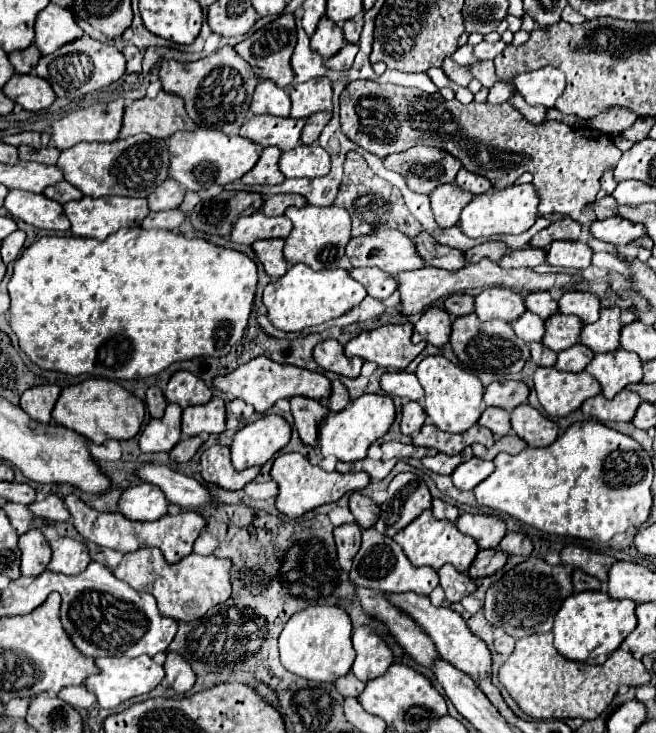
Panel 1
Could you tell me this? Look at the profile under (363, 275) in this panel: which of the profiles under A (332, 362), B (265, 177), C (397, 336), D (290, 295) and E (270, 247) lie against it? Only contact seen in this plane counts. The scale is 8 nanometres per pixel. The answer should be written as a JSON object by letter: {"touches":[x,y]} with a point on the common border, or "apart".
{"A":"apart","B":"apart","C":"apart","D":{"touches":[358,282]},"E":"apart"}

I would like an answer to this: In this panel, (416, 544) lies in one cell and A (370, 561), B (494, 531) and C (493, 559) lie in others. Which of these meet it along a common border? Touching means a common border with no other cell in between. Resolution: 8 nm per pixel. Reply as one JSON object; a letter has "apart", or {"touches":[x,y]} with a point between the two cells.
{"A":{"touches":[408,557]},"B":{"touches":[467,535]},"C":{"touches":[473,560]}}

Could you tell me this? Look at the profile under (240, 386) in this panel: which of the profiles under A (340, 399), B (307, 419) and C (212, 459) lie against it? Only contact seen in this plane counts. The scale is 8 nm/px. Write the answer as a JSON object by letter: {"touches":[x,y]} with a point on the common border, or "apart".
{"A":{"touches":[331,389]},"B":{"touches":[304,396]},"C":"apart"}

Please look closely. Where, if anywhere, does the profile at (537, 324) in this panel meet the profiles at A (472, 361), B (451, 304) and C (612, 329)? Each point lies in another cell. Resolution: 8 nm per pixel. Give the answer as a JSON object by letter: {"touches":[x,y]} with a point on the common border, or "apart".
{"A":{"touches":[520,337]},"B":"apart","C":"apart"}

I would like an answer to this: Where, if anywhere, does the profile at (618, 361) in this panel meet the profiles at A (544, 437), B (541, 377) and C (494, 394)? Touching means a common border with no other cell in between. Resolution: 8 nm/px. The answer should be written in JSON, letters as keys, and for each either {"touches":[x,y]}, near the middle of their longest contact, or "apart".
{"A":"apart","B":{"touches":[595,378]},"C":"apart"}

